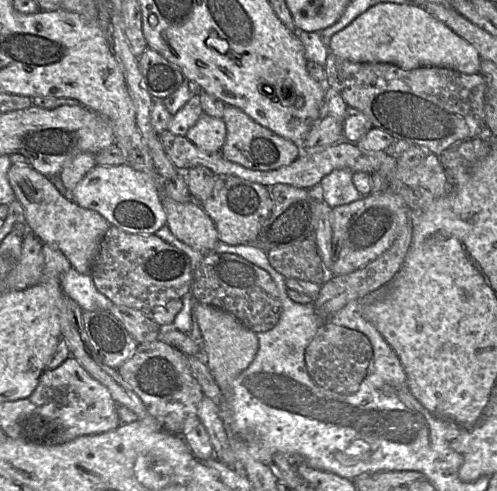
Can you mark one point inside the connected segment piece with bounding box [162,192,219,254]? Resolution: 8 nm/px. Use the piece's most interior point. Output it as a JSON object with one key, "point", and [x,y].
{"point":[187,221]}

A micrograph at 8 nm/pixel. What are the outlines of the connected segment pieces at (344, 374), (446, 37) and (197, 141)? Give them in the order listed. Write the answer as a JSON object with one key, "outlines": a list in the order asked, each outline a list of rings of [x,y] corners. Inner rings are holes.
{"outlines":[[[[326,323],[318,327],[305,349],[305,364],[308,374],[320,387],[340,394],[352,394],[368,374],[372,355],[372,345],[363,333]]],[[[379,3],[334,34],[329,52],[355,63],[388,63],[404,70],[445,67],[463,74],[480,72],[481,57],[475,47],[454,33],[442,21],[413,3]]],[[[203,113],[185,137],[199,149],[217,153],[221,151],[226,139],[226,125],[222,118]]]]}

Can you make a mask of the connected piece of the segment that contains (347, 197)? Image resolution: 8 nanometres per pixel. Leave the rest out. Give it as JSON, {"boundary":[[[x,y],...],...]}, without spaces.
{"boundary":[[[337,169],[324,176],[317,187],[319,197],[331,208],[359,200],[362,196],[353,184],[353,174],[349,169]]]}

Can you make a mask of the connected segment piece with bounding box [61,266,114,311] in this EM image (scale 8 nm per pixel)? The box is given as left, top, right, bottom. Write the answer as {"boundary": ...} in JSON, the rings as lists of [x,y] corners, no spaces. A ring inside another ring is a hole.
{"boundary":[[[73,266],[62,276],[61,287],[83,311],[109,311],[114,304],[97,290],[89,273],[80,273]]]}

